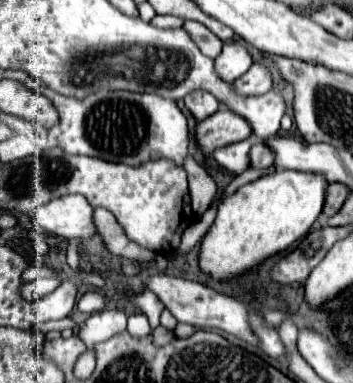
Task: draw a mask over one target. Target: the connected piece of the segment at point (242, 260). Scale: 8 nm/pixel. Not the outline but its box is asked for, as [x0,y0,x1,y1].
[200,170,328,280]

